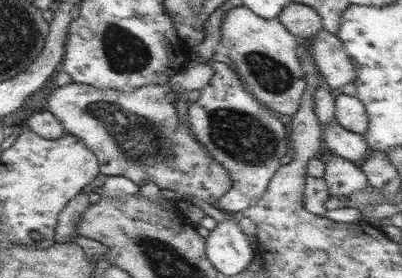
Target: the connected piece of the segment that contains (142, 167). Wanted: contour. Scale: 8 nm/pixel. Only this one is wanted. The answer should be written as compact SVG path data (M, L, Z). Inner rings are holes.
M68 83L58 87L49 95L47 107L61 122L66 133L75 135L92 151L99 164L100 173L109 175L124 175L137 186L147 182L155 182L160 190L174 190L181 198L195 196L215 206L218 200L232 187L227 171L199 143L199 139L191 133L189 121L180 122L175 107L175 91L171 83L163 85L143 85L135 91L117 91L115 89L97 89L84 83Z

